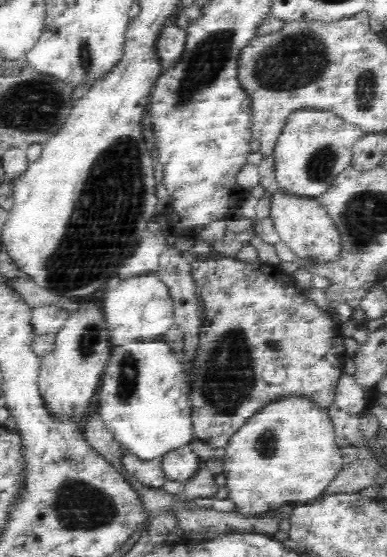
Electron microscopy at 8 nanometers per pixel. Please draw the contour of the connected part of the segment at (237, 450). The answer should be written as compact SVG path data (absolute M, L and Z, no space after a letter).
M289 394L267 402L230 437L225 447L226 453L221 460L222 473L226 477L226 487L229 489L228 498L235 503L236 509L241 510L246 516L277 510L285 503L299 505L317 499L337 472L345 466L335 435L335 428L328 412L313 398Z

